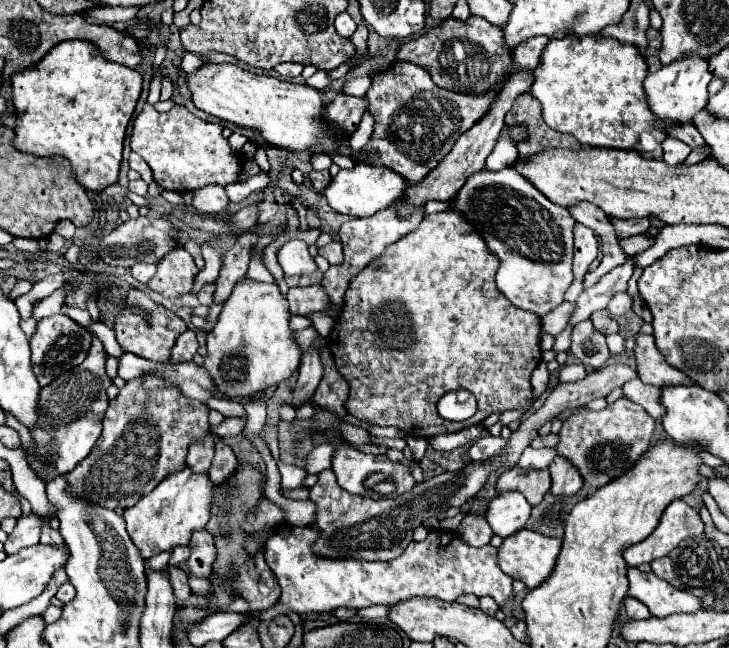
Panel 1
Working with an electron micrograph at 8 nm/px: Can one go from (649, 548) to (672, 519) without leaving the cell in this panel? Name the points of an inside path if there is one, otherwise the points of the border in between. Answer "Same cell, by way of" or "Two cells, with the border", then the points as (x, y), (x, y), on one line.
Same cell, by way of (659, 533)

